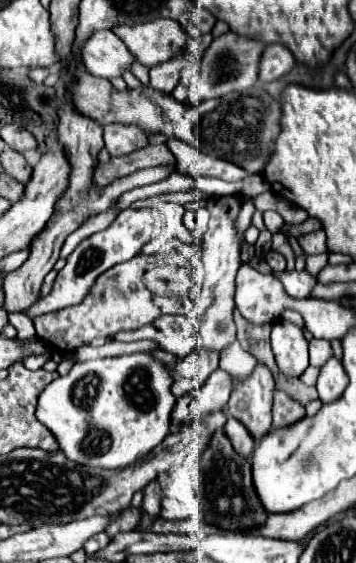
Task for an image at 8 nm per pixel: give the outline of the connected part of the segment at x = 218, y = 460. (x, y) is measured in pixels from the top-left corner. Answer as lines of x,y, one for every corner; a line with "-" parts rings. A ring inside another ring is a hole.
215,430
207,448
201,452
201,476
203,482
199,490
199,502
207,524
237,534
249,534
265,524
269,512
261,506
261,500
257,498
251,476
251,460
233,450
233,444
223,430

